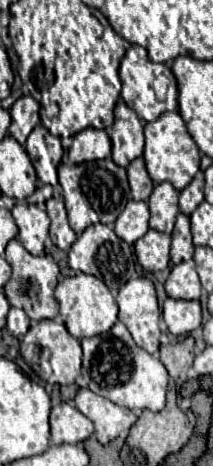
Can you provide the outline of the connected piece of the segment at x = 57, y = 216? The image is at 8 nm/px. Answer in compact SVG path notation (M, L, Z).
M49 198L47 200L47 214L51 218L49 236L51 236L53 244L59 246L61 250L69 250L69 246L77 240L77 236L75 236L75 232L69 226L69 220L67 220L67 212L65 212L63 202L61 200L55 200L55 198Z

